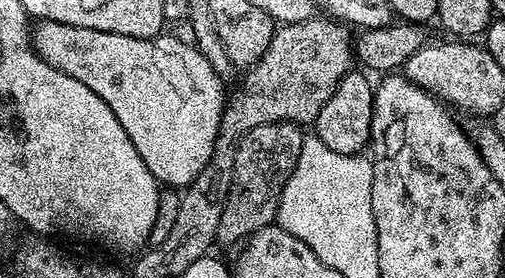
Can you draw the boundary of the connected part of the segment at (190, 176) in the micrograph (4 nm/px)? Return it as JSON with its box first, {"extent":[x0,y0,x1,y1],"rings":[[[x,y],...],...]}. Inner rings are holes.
{"extent":[31,19,226,189],"rings":[[[49,19],[37,22],[31,32],[32,46],[41,59],[54,69],[82,81],[86,89],[94,89],[118,117],[118,125],[126,129],[138,157],[146,161],[146,169],[154,173],[157,183],[168,189],[189,187],[203,171],[214,152],[214,141],[220,132],[220,122],[226,102],[225,84],[214,73],[210,61],[194,46],[182,45],[171,33],[161,33],[154,39],[122,37],[122,33],[106,33],[98,29],[82,29]]]}

